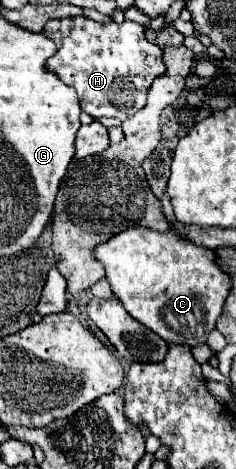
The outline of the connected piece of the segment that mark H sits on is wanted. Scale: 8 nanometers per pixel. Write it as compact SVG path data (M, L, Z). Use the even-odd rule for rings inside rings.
M87 16L61 18L61 20L49 20L43 28L43 34L49 36L57 46L57 54L49 58L47 68L53 70L67 86L75 88L81 102L81 110L95 120L97 118L125 120L137 114L147 102L147 92L151 88L151 82L165 72L165 64L161 60L161 48L145 38L145 28L141 24L131 20L125 20L123 24L115 24L115 22L101 24Z

